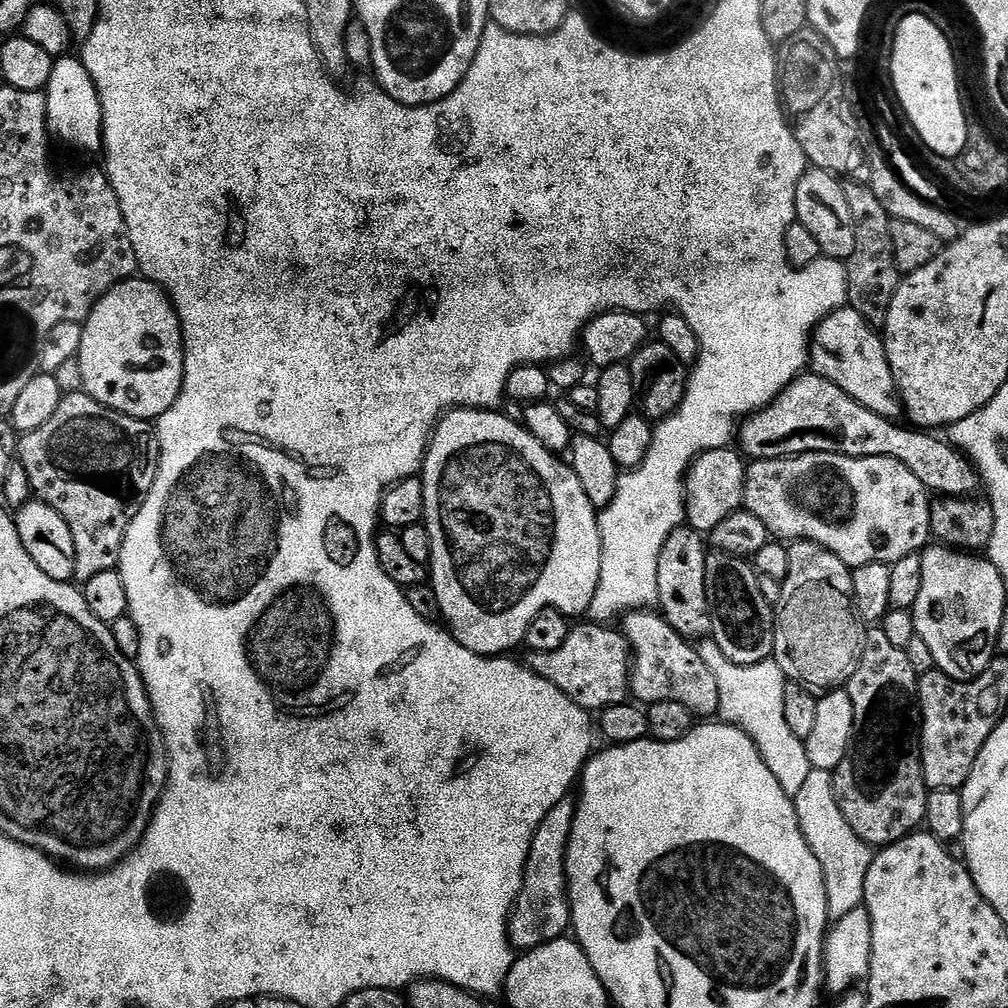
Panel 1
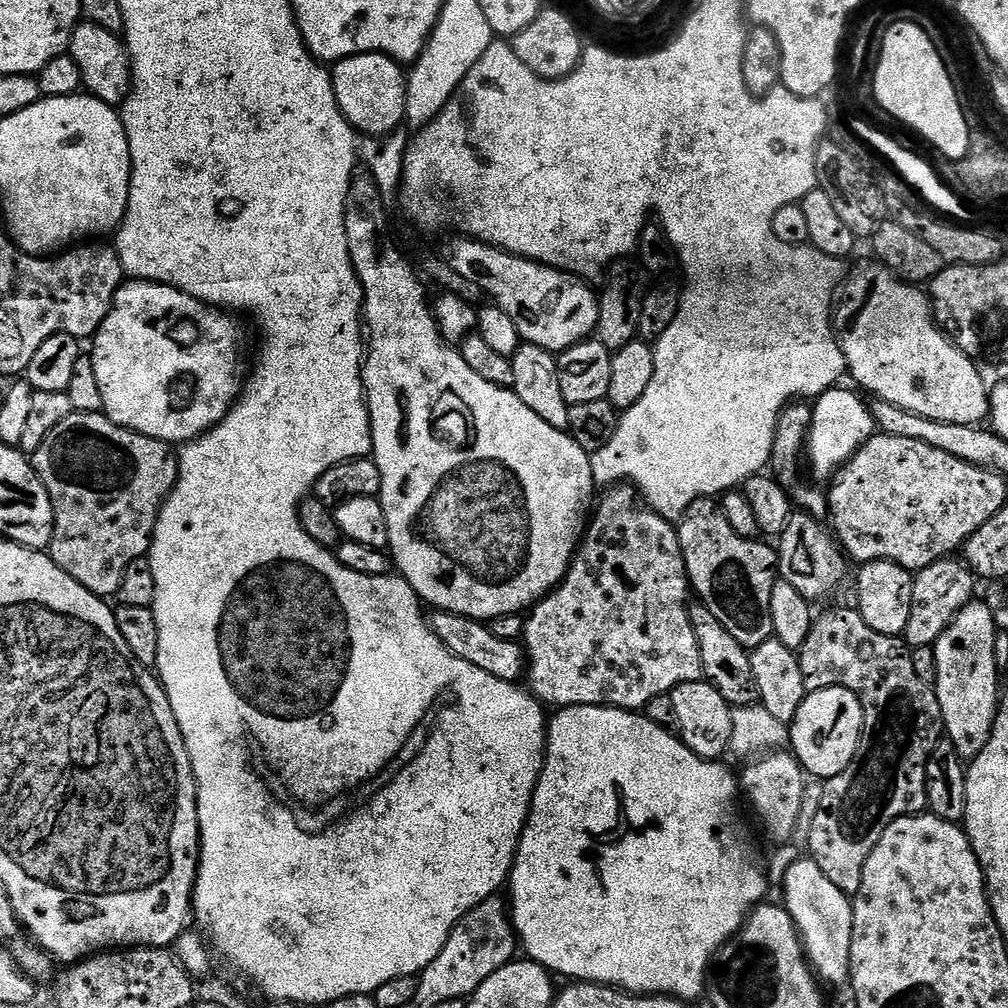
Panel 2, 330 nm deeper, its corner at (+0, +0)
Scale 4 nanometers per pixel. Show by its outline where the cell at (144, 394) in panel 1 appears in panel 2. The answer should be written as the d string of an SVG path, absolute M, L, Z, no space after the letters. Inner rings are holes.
M134 279L121 284L112 299L112 309L108 311L108 317L102 322L102 326L91 341L93 344L90 355L95 377L98 378L99 393L102 394L103 415L113 420L120 428L128 428L131 432L163 440L169 446L183 446L221 424L232 405L240 399L240 393L246 383L246 368L244 372L244 360L240 357L240 328L231 319L235 320L227 311L203 304L190 294L170 287L169 284L155 284L152 280Z

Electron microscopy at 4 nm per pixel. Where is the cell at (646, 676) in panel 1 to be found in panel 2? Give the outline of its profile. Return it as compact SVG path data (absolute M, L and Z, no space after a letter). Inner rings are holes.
M612 486L605 492L608 493L604 497L601 495L595 505L594 515L564 574L564 579L526 616L522 644L526 649L526 681L528 680L529 684L527 687L544 706L556 704L557 709L562 709L575 704L601 704L604 708L644 710L651 700L656 700L659 696L667 697L678 685L705 679L702 654L692 625L692 613L688 600L688 596L690 597L688 571L686 562L682 558L682 546L678 542L678 531L673 521L667 516L659 516L652 508L645 506L635 487Z

